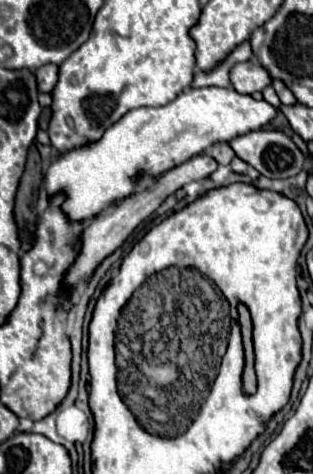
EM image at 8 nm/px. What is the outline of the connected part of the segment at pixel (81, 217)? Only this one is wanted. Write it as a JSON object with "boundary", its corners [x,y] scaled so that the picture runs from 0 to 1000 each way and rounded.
{"boundary":[[[591,186],[553,215],[514,228],[431,228],[406,236],[374,262],[335,274],[329,291],[227,316],[188,333],[176,333],[150,359],[144,371],[144,401],[150,414],[169,414],[182,405],[208,409],[214,422],[201,426],[201,447],[233,464],[233,468],[284,468],[297,456],[348,439],[387,418],[406,418],[425,397],[438,392],[444,371],[495,371],[521,359],[540,359],[565,346],[597,342],[642,316],[693,304],[693,300],[732,300],[757,287],[776,287],[808,274],[834,274],[853,266],[879,245],[885,228],[866,224],[853,211],[815,211],[796,198],[764,198],[744,186]]]}

